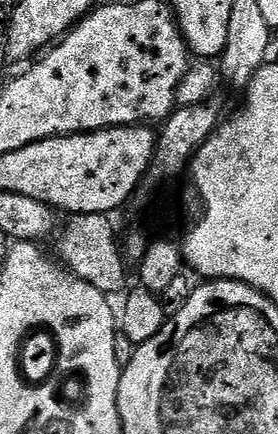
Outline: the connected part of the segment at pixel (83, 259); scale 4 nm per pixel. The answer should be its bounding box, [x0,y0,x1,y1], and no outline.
[57,214,127,294]

